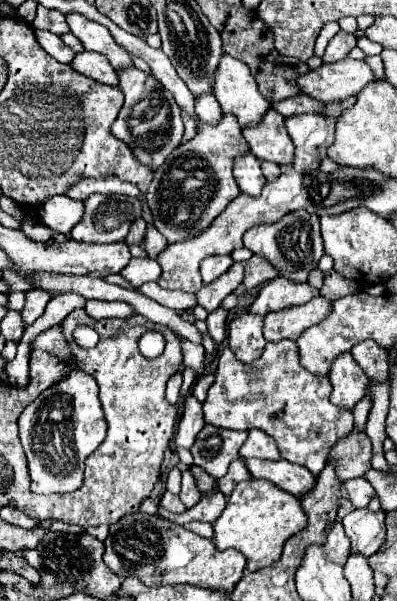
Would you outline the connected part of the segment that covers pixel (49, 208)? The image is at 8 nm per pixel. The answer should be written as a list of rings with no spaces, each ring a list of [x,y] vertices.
[[[52,196],[38,210],[38,220],[60,234],[70,234],[70,230],[82,220],[84,204],[68,196]]]

